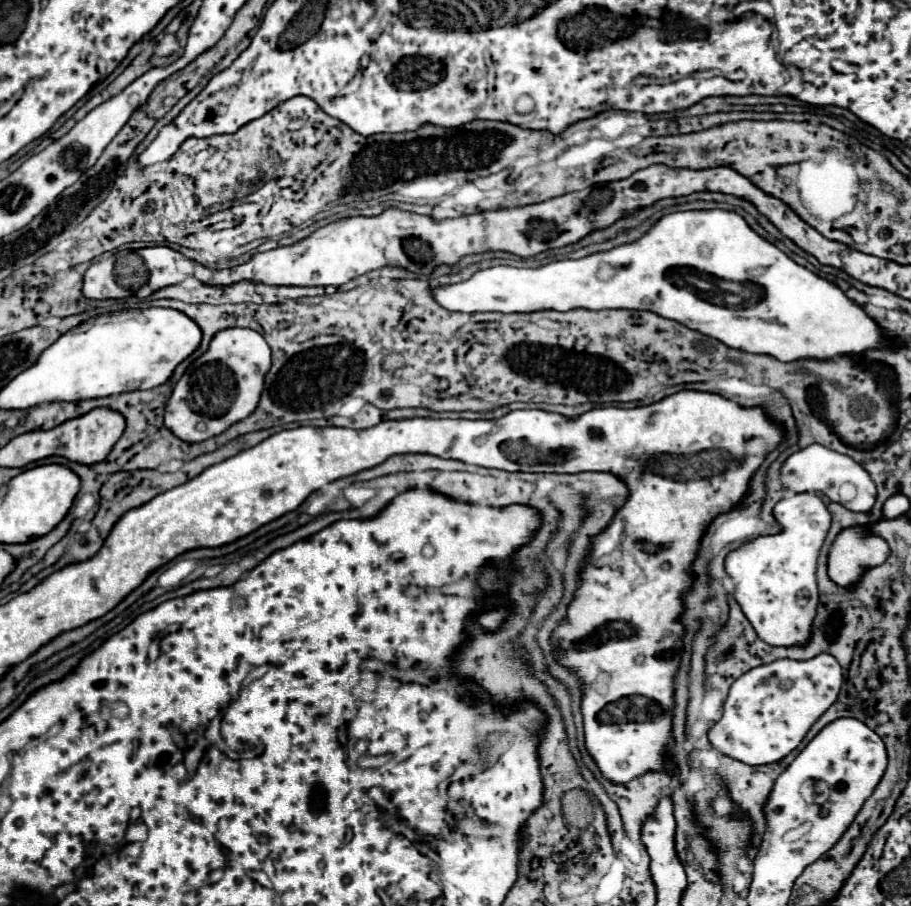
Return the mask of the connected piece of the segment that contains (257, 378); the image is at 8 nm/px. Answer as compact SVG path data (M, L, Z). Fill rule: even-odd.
M227 327L219 331L211 339L209 349L197 357L175 383L165 403L165 427L187 443L199 443L223 433L255 411L269 367L271 349L263 335L247 327Z

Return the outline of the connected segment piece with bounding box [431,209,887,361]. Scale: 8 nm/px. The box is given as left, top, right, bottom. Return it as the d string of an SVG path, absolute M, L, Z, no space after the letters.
M725 209L707 211L675 211L663 215L637 241L617 245L603 253L593 253L583 259L553 261L537 269L519 269L497 265L479 269L469 279L455 285L431 289L433 299L461 313L499 311L499 313L531 313L543 309L645 309L665 319L683 323L689 329L701 331L707 337L719 339L729 347L771 355L779 361L797 361L805 357L831 359L843 353L861 353L871 347L885 347L883 333L867 313L855 305L845 293L797 265L781 249L759 237L741 215Z

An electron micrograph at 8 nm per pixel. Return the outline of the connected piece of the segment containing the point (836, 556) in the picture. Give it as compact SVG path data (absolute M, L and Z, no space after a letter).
M863 527L841 531L829 553L829 577L841 587L858 581L865 569L881 565L891 555L887 543L881 541L881 537L865 533Z

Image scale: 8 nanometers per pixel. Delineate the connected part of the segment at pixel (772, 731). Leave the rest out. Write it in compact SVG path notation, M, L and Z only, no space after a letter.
M819 653L807 661L779 659L743 673L729 689L719 721L709 729L709 741L723 755L745 765L767 765L789 755L811 725L835 703L843 683L841 665L833 655Z

